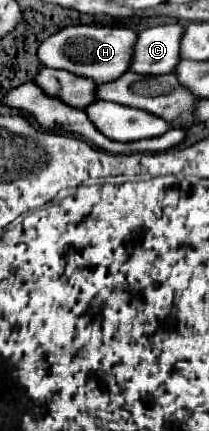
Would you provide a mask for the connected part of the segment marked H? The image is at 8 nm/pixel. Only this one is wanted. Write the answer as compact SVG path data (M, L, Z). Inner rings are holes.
M66 26L38 46L38 60L48 68L62 68L76 76L90 78L94 82L110 82L112 78L128 70L128 58L132 54L132 42L136 32L130 28L110 26Z

